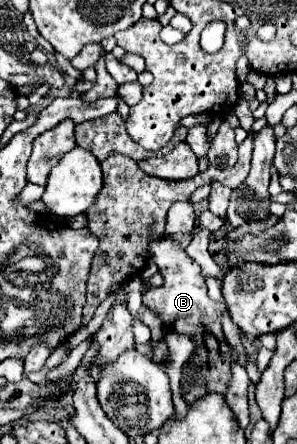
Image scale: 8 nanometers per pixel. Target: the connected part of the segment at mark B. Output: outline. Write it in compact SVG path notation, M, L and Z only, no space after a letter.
M159 235L157 239L149 241L149 257L159 265L159 271L165 279L163 287L149 289L143 295L143 303L155 311L167 329L173 329L177 333L187 333L197 341L197 349L193 353L193 363L197 365L197 371L205 377L205 387L215 393L225 393L227 383L231 379L231 347L223 337L221 331L221 313L225 311L223 303L217 303L209 299L207 285L201 277L199 265L185 253L181 245L177 245L171 237Z

